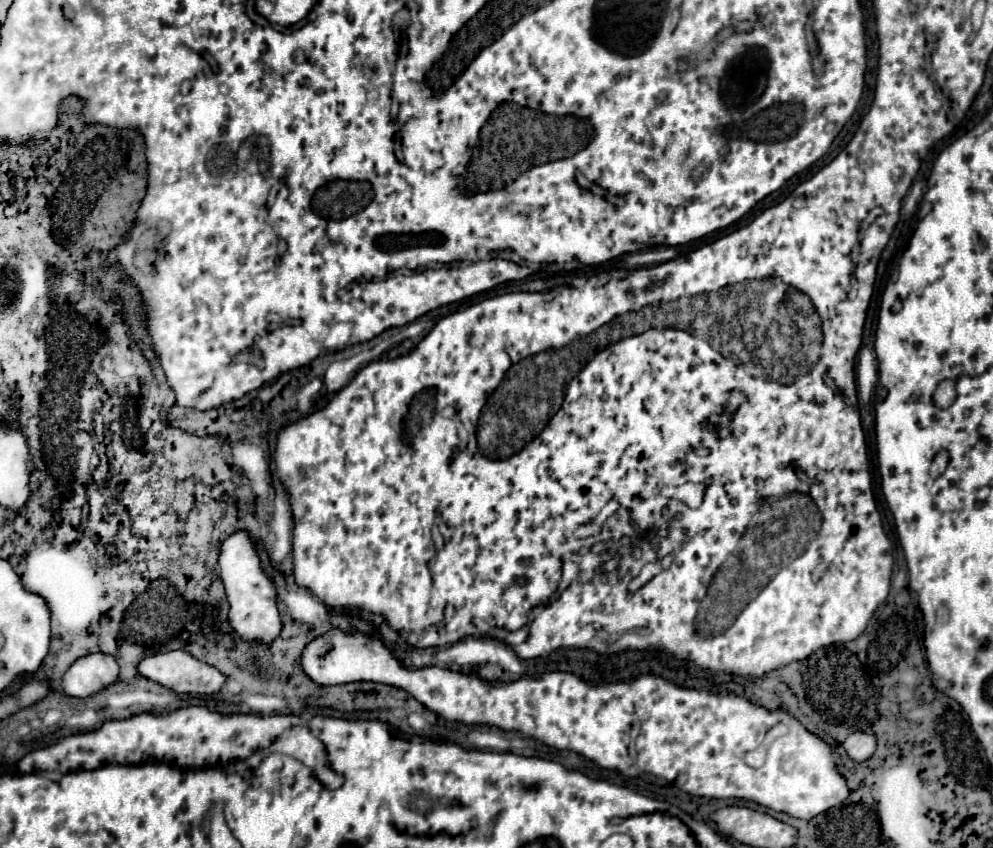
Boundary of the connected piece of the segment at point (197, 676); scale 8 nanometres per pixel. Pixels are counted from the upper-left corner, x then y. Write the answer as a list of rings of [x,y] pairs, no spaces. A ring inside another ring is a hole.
[[[182,650],[144,658],[138,666],[140,674],[178,692],[211,696],[221,691],[225,677],[219,671]]]

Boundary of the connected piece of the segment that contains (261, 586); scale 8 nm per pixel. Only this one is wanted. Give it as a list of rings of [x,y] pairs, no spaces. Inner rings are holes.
[[[238,530],[232,536],[228,536],[220,550],[220,578],[226,586],[230,612],[228,622],[232,630],[240,636],[242,642],[248,644],[260,644],[260,646],[272,646],[272,642],[280,636],[280,614],[276,604],[276,590],[272,580],[262,572],[260,558],[254,550],[254,542],[246,530]]]

